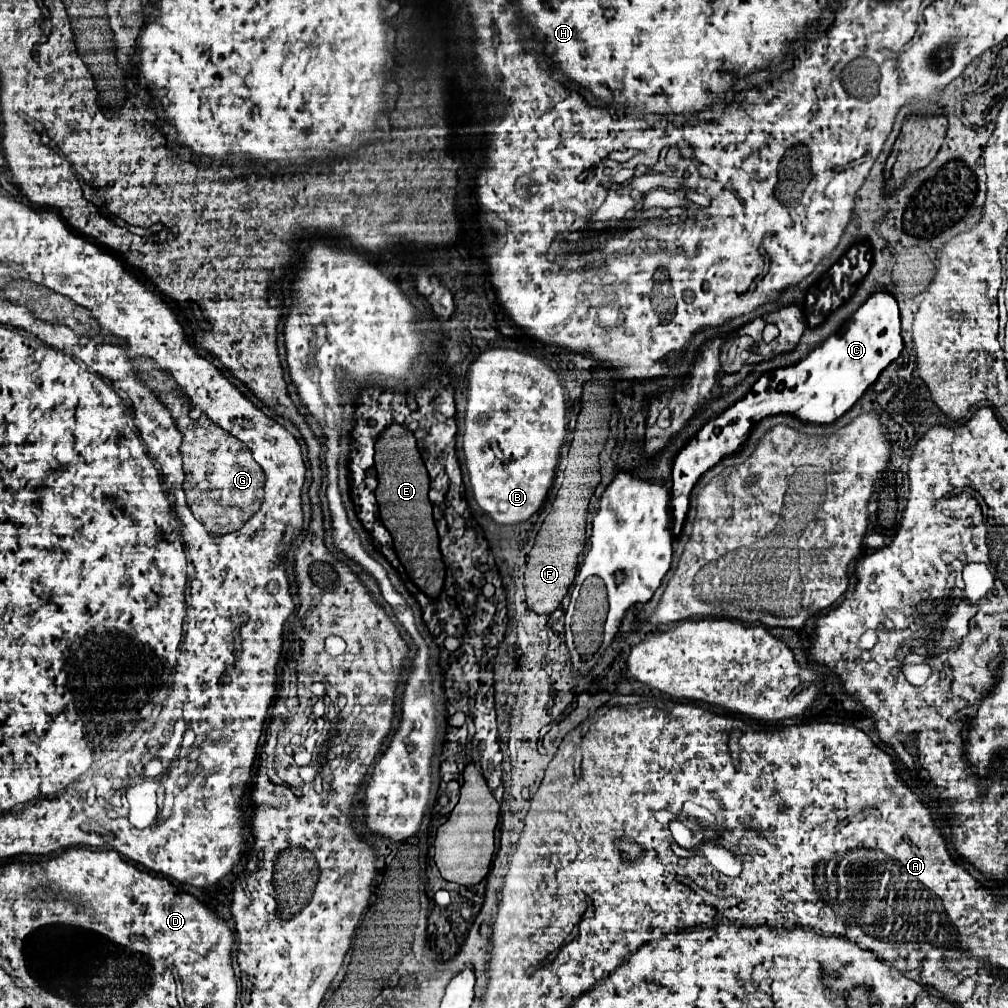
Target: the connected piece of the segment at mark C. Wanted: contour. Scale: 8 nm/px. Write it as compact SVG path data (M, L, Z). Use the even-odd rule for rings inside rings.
M873 293L845 323L841 335L829 337L813 351L817 365L793 365L775 369L757 379L753 389L733 407L711 419L675 457L673 487L669 511L673 513L673 535L679 537L689 511L689 495L703 473L715 467L721 459L735 455L747 443L751 427L771 415L793 415L803 423L829 425L843 417L861 395L877 381L881 371L899 357L903 349L899 307L891 293ZM817 379L817 381L813 381Z

